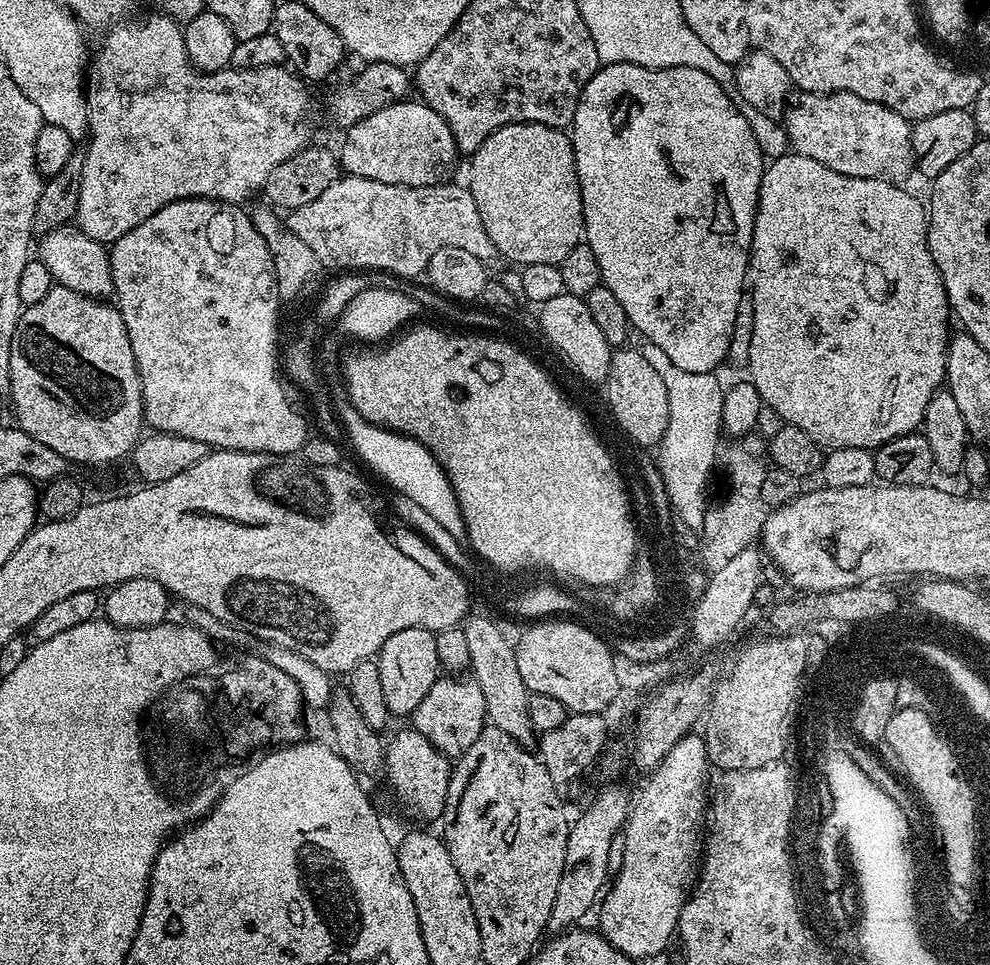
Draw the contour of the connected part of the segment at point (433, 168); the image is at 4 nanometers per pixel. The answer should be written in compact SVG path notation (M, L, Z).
M416 98L400 100L396 104L370 114L370 118L362 118L362 122L349 126L343 135L344 145L338 148L341 169L347 175L370 178L374 182L386 182L394 186L418 186L419 188L443 184L451 177L448 175L451 174L452 167L458 159L454 134L446 118L442 118L442 114L438 114L429 104Z

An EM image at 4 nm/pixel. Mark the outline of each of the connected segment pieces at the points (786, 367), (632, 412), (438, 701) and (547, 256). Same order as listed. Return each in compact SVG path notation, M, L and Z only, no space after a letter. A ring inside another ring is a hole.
M789 154L771 161L765 167L764 177L760 183L760 197L756 203L756 217L754 218L754 230L752 231L752 252L748 256L748 274L746 277L747 283L750 285L750 295L754 302L754 338L750 342L750 358L746 365L746 371L752 375L749 376L750 383L758 390L761 401L767 407L769 404L781 416L779 419L783 423L798 426L798 430L806 430L806 434L810 434L812 441L828 450L845 448L846 446L858 446L859 448L875 450L883 446L883 444L890 443L894 438L917 431L924 423L926 406L930 406L930 398L934 398L934 394L941 391L942 385L945 383L944 375L946 374L946 362L948 361L948 338L950 335L950 327L948 328L948 316L950 320L948 295L944 289L944 283L940 277L938 266L934 266L934 258L930 254L930 246L928 245L928 214L925 205L922 203L922 200L920 204L918 197L911 196L906 189L900 187L904 186L890 180L854 178L846 174L838 174L838 170L830 170L830 166L822 166L822 162L814 162L814 158L806 158L805 156L797 156L795 154Z
M620 346L613 351L608 376L608 392L612 404L615 404L616 415L632 436L641 444L647 446L656 441L664 428L664 421L668 419L668 399L666 398L666 385L658 370L646 362L643 351L639 347Z
M444 674L434 682L434 686L430 686L426 698L418 702L418 710L412 712L410 724L411 727L417 728L441 754L449 758L458 758L466 754L470 746L474 746L478 734L482 734L486 726L487 719L486 698L482 698L482 690L478 690L475 680Z
M507 124L494 130L494 134L490 134L490 138L486 138L486 142L482 142L482 146L471 153L470 160L472 177L466 180L466 184L474 198L474 206L478 206L482 226L486 226L486 234L490 234L490 242L494 242L501 257L505 256L508 262L516 266L534 262L560 265L570 250L582 243L582 194L574 162L572 137L565 129L551 128L545 124Z

